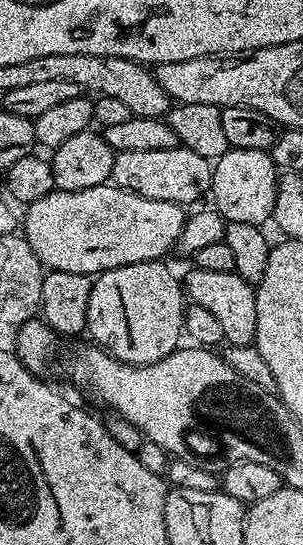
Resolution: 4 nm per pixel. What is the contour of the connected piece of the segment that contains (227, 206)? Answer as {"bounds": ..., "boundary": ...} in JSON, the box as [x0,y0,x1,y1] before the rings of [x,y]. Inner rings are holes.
{"bounds":[209,149,278,225],"boundary":[[[231,149],[213,164],[209,194],[214,195],[213,210],[227,223],[262,225],[273,216],[278,188],[278,167],[269,151],[260,149]]]}

